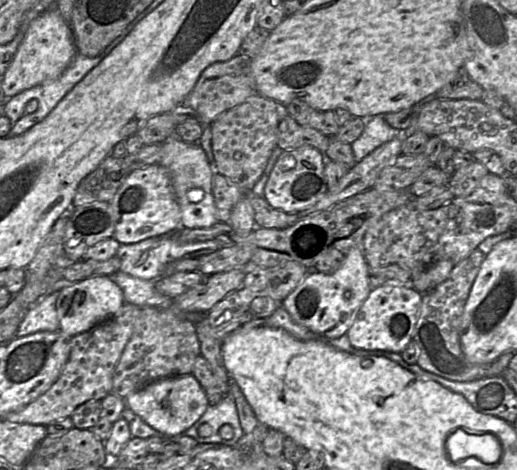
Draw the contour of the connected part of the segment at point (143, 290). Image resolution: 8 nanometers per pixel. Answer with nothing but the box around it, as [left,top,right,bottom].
[108,271,173,308]

